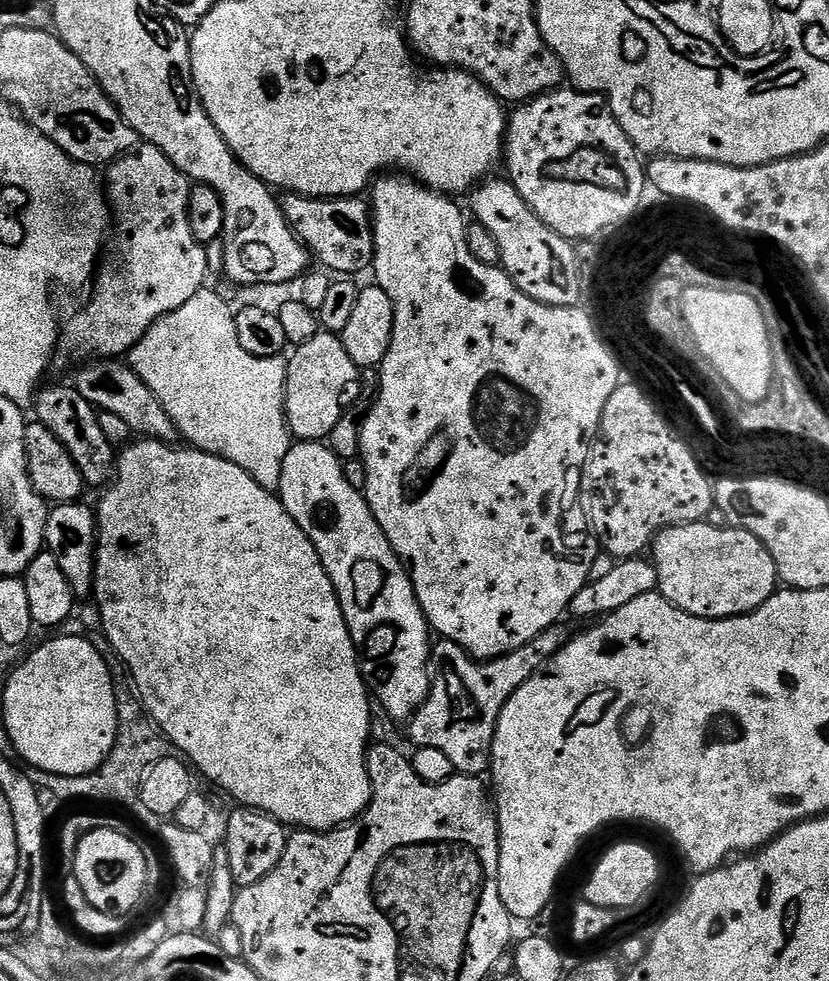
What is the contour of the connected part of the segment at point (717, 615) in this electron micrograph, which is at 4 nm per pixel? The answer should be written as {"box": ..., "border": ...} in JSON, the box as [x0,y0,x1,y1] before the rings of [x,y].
{"box":[650,520,780,620],"border":[[[706,520],[664,528],[653,540],[650,554],[657,570],[657,591],[660,595],[687,613],[707,620],[744,616],[760,608],[777,591],[780,582],[776,563],[768,548],[744,528],[714,527]]]}

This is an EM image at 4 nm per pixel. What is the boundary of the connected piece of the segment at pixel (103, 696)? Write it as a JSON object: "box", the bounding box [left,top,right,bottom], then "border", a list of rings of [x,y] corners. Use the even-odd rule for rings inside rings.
{"box":[4,636,120,776],"border":[[[60,636],[57,640],[46,641],[41,648],[34,649],[13,670],[12,677],[9,678],[8,685],[4,688],[4,728],[8,731],[8,736],[12,739],[13,746],[16,747],[17,753],[15,752],[15,755],[25,765],[38,768],[41,772],[49,772],[50,774],[58,774],[59,776],[85,776],[91,772],[96,772],[106,762],[110,750],[114,750],[116,727],[120,721],[116,716],[117,697],[118,692],[112,689],[112,672],[108,669],[108,664],[104,661],[103,654],[90,641],[83,640],[80,636]]]}

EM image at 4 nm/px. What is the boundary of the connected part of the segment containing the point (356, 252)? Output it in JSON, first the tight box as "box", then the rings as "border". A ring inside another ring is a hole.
{"box":[282,196,374,278],"border":[[[317,196],[283,197],[282,207],[286,222],[296,237],[304,243],[313,257],[321,260],[329,273],[352,278],[374,264],[374,221],[369,201],[364,198],[320,200]]]}

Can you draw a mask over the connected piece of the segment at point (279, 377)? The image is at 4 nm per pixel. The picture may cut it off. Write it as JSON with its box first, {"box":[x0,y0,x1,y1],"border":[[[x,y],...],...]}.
{"box":[126,290,294,493],"border":[[[201,290],[199,294],[193,298],[191,304],[182,306],[177,312],[172,312],[168,316],[164,316],[158,322],[154,322],[154,326],[150,326],[148,333],[142,337],[139,342],[133,346],[131,352],[128,353],[126,360],[133,372],[140,376],[150,391],[156,393],[156,402],[160,405],[163,415],[169,421],[176,423],[176,428],[185,436],[187,443],[193,448],[199,448],[201,452],[209,452],[215,456],[226,458],[230,462],[234,462],[238,466],[242,466],[242,470],[246,470],[254,477],[260,485],[268,492],[279,493],[280,483],[282,482],[282,462],[286,462],[286,454],[292,449],[294,437],[288,430],[288,418],[284,415],[284,387],[288,381],[288,366],[281,357],[271,356],[270,358],[258,358],[254,354],[250,354],[247,350],[242,350],[242,342],[238,342],[238,330],[236,329],[236,312],[231,308],[222,297],[216,292],[208,292],[209,290]]]}

